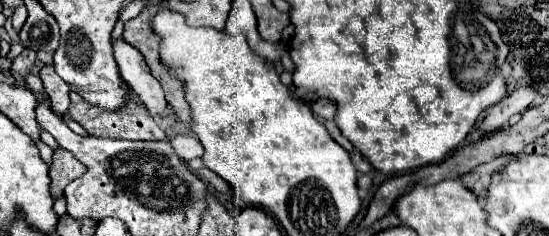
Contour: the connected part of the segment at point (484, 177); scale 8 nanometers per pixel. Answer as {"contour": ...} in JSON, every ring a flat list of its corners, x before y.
{"contour":[[502,155,502,157,496,157,494,161,490,161,490,163,482,163,482,165,478,165,478,167,474,167,470,173,466,173,464,177,462,177,462,183,474,193,474,195,478,195,478,197,486,197,486,193,488,193,488,185,490,185,490,177,494,175,494,173,500,173,500,171,504,171,504,167,512,161,512,159,518,159,518,155]]}

